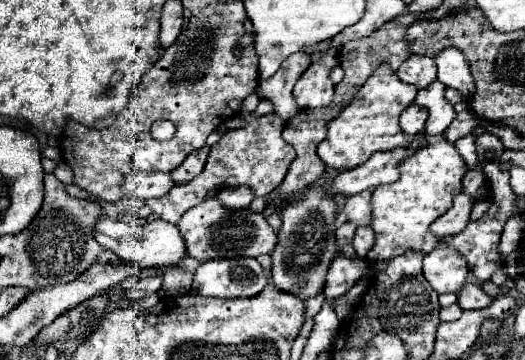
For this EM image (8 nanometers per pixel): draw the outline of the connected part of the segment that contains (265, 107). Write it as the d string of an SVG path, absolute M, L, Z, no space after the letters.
M260 99L260 105L256 107L256 111L254 113L240 113L240 117L248 117L248 119L252 119L252 117L260 117L260 115L266 115L266 113L272 113L274 111L274 103L272 101L264 101L264 99Z

